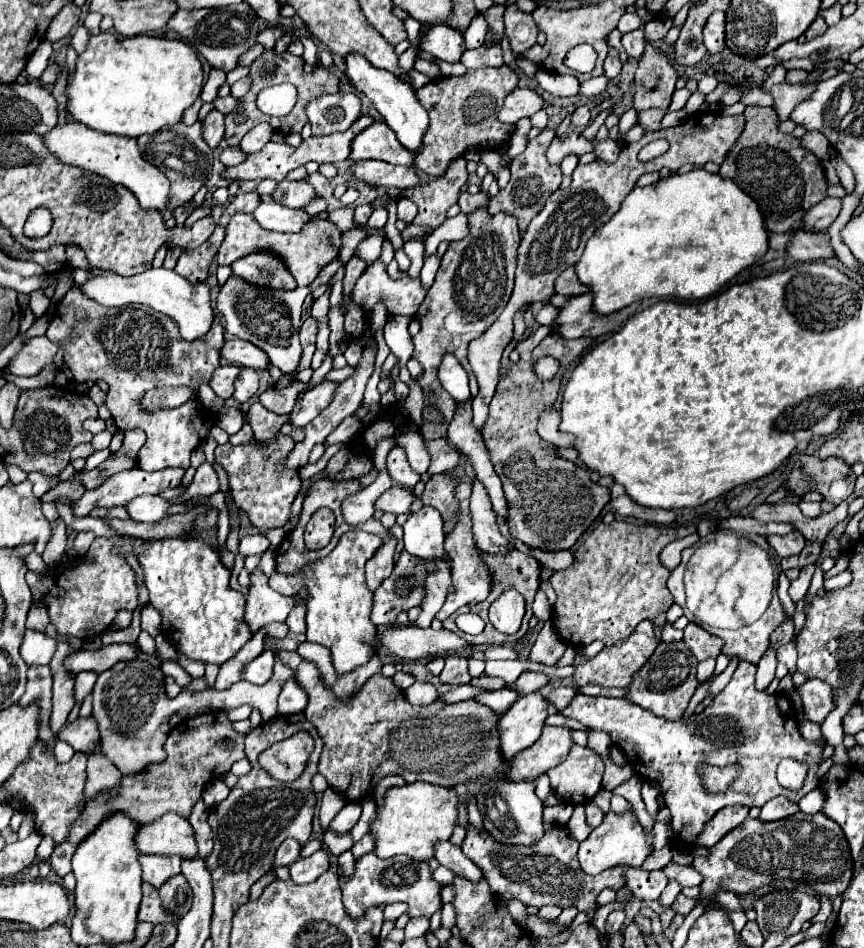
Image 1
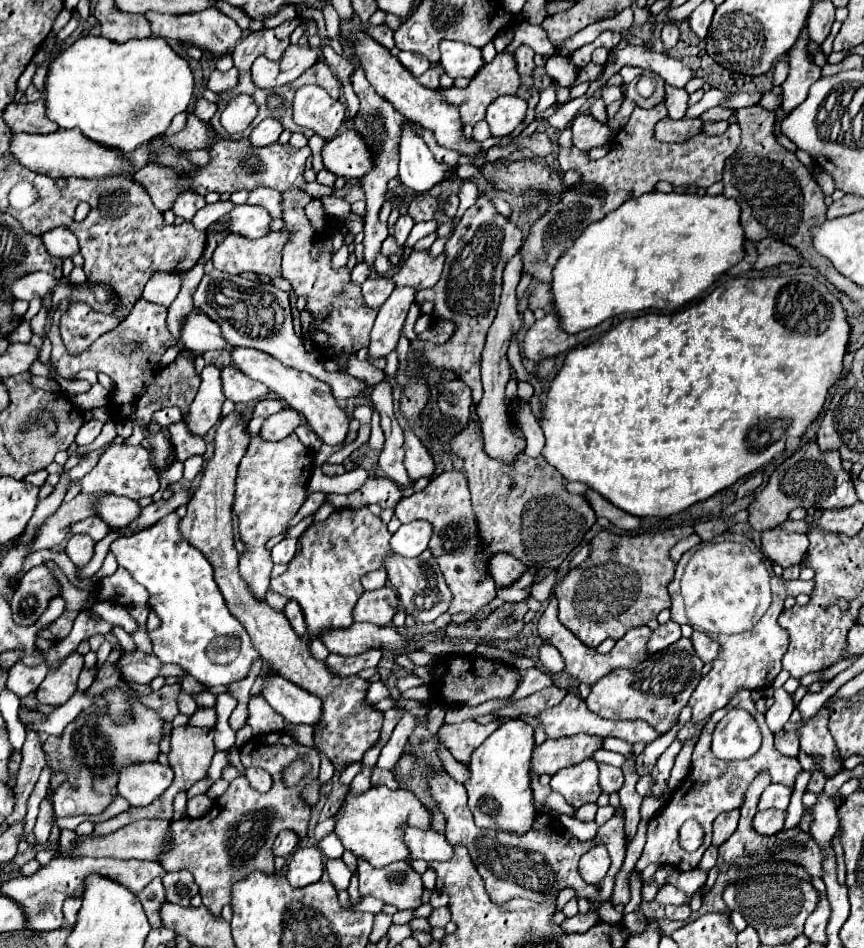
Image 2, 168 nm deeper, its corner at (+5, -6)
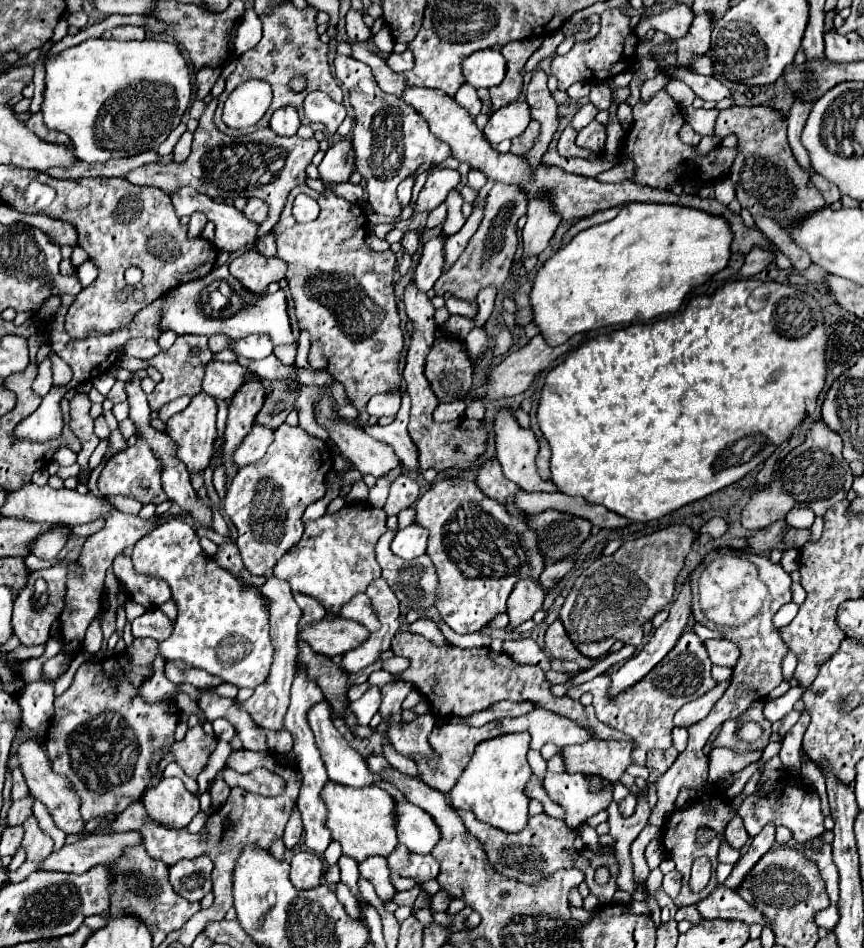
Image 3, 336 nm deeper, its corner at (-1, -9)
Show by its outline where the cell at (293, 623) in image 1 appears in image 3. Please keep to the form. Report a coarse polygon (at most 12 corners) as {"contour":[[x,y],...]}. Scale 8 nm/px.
{"contour":[[294,593],[302,609],[302,625],[326,617],[324,607],[312,597]]}

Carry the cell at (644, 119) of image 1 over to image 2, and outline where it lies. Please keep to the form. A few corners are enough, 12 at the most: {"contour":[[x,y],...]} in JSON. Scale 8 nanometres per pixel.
{"contour":[[700,118],[656,124],[660,142],[686,142],[702,132]]}

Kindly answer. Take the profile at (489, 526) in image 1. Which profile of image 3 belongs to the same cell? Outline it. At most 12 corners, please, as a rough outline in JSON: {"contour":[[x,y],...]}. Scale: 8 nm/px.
{"contour":[[518,581],[508,597],[510,625],[516,627],[542,607],[544,589]]}

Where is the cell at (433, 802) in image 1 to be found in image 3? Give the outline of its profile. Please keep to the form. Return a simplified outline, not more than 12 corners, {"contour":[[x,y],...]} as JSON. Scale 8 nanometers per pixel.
{"contour":[[330,781],[326,825],[360,863],[396,849],[394,799]]}

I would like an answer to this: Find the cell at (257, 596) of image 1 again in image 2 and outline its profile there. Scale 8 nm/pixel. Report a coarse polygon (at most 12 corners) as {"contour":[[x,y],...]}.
{"contour":[[296,434],[252,436],[232,512],[240,576],[270,586],[266,542],[306,502],[314,452]]}

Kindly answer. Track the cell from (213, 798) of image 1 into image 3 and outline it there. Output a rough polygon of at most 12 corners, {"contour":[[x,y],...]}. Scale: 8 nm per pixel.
{"contour":[[162,777],[142,803],[166,827],[186,827],[200,811],[180,779]]}

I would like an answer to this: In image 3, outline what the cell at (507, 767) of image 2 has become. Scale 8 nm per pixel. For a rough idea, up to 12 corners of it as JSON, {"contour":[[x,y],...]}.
{"contour":[[530,733],[476,747],[456,809],[508,833],[524,829]]}

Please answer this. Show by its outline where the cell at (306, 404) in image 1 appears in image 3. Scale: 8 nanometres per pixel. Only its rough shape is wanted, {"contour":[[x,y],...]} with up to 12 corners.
{"contour":[[254,425],[234,453],[236,465],[258,461],[274,441],[274,429]]}

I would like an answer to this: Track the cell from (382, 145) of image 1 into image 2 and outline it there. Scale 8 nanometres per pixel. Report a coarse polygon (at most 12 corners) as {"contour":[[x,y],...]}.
{"contour":[[342,130],[322,148],[324,168],[360,178],[372,168],[356,130]]}

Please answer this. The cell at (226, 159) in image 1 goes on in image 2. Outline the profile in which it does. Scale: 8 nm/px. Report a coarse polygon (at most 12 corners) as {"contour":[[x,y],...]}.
{"contour":[[206,149],[185,152],[186,157],[197,166],[210,161]]}

